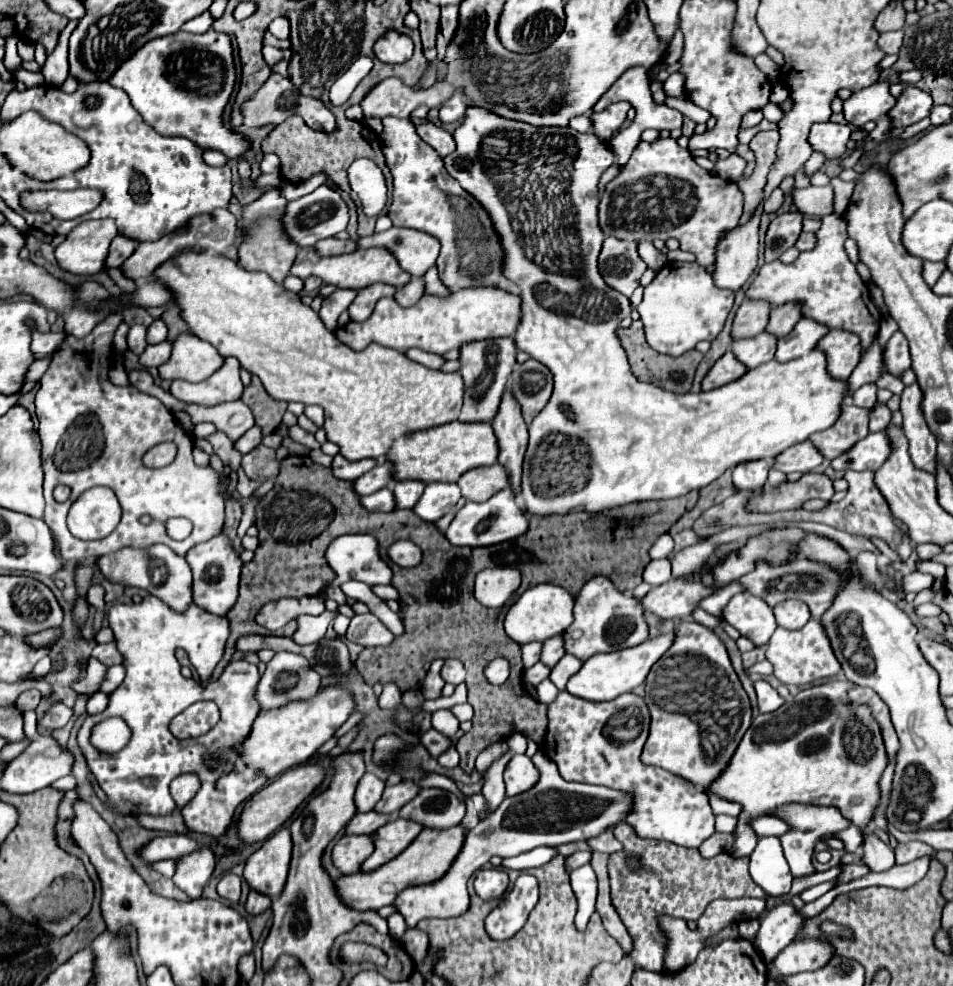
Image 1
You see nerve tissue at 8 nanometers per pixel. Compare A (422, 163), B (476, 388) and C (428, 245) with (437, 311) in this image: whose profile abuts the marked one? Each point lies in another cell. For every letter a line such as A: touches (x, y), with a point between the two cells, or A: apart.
A: touches (497, 288)
B: touches (485, 338)
C: apart

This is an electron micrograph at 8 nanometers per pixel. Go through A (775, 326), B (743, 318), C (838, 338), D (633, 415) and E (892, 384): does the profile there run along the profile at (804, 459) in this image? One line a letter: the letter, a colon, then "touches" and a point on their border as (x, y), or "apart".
A: apart
B: apart
C: apart
D: touches (787, 448)
E: apart

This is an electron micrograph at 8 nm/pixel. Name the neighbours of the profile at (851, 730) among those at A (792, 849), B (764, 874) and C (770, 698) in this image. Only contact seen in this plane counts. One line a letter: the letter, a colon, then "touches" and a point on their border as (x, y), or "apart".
A: touches (817, 806)
B: touches (755, 846)
C: touches (774, 710)

